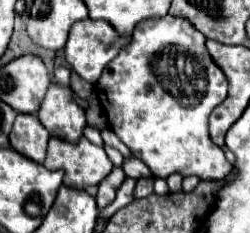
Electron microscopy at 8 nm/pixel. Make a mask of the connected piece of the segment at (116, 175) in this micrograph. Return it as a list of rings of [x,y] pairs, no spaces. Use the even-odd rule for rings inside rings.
[[[113,168],[113,170],[109,172],[109,176],[99,184],[99,192],[97,192],[99,210],[103,210],[105,206],[109,206],[109,204],[115,200],[115,194],[117,194],[119,186],[123,184],[123,180],[125,180],[123,168]]]

